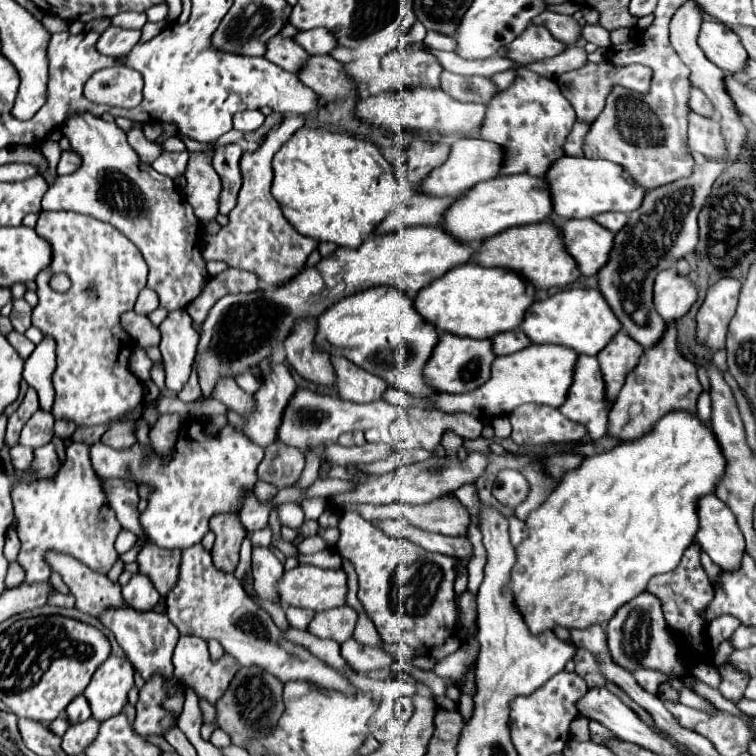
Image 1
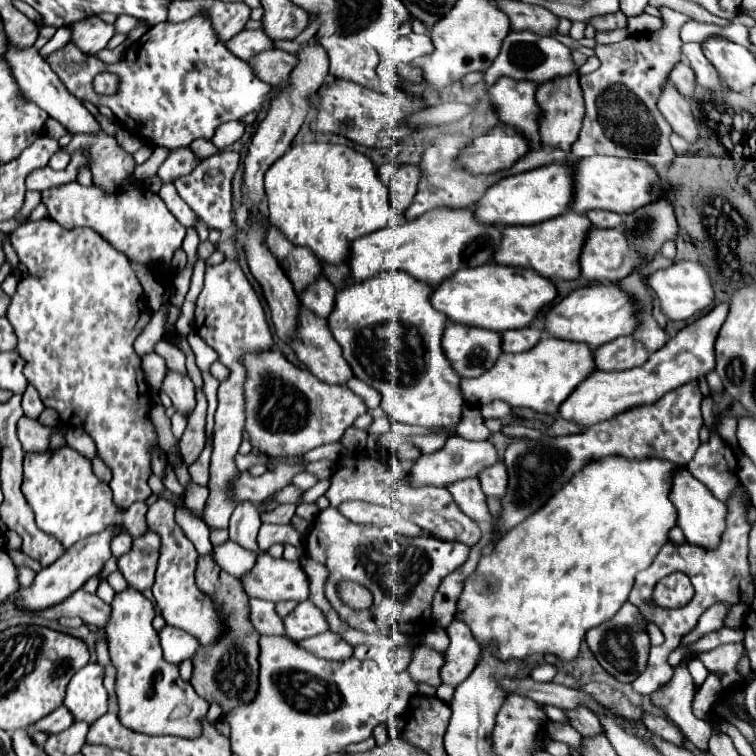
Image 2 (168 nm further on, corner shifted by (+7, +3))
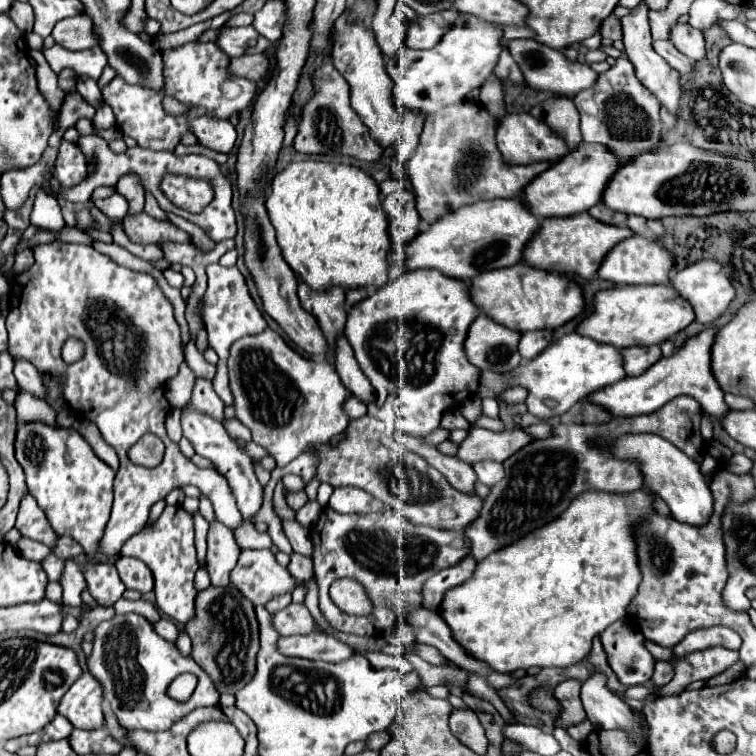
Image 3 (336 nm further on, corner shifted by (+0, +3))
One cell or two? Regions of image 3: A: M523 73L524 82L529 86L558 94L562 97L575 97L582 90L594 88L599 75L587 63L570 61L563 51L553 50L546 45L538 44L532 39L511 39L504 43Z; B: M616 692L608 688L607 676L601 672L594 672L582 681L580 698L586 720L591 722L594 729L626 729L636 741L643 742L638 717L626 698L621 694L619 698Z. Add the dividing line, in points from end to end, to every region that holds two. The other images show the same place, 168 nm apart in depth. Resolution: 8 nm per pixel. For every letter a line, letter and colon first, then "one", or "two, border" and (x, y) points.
A: one
B: one

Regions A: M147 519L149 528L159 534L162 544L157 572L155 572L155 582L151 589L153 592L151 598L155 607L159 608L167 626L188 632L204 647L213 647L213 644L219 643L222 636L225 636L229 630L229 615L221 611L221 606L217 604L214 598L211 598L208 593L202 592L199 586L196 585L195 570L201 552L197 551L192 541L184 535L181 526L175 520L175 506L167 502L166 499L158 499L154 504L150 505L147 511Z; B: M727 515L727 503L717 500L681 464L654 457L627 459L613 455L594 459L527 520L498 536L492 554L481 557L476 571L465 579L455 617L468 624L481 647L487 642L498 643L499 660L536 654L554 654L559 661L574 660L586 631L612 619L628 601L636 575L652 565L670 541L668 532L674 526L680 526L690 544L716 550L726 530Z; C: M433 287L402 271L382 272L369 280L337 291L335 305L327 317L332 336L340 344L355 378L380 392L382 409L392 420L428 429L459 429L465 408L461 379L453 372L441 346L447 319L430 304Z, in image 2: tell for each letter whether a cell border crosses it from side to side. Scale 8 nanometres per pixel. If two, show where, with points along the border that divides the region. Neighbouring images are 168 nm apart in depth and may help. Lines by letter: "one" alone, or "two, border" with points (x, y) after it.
A: one
B: two, border (683, 468), (680, 468), (674, 474), (668, 496), (677, 513), (677, 524)
C: one

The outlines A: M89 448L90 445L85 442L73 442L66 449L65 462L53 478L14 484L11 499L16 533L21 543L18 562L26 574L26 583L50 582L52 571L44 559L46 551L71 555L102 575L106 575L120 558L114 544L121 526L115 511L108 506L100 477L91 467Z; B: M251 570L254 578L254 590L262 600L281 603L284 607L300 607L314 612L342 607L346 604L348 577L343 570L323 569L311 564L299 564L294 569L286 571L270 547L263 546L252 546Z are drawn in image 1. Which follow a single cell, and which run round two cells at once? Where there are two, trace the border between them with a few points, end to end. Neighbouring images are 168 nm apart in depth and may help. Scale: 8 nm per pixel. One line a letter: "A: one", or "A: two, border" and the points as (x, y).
A: one
B: two, border (284, 570), (274, 584), (274, 589), (280, 602)

